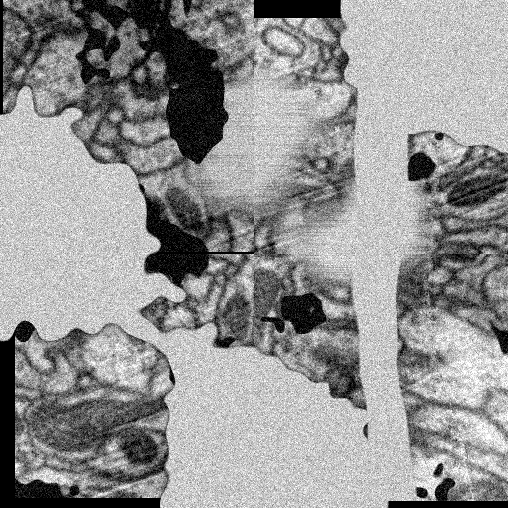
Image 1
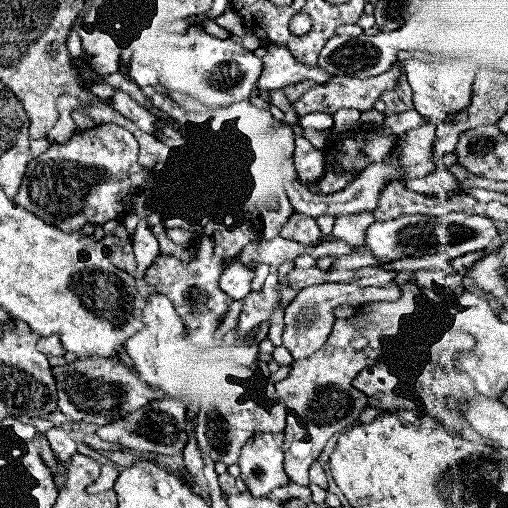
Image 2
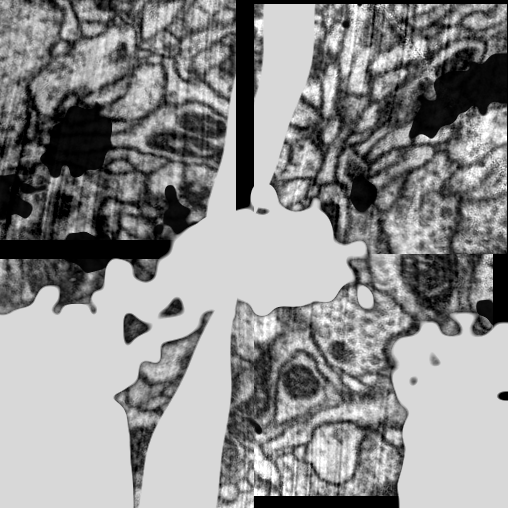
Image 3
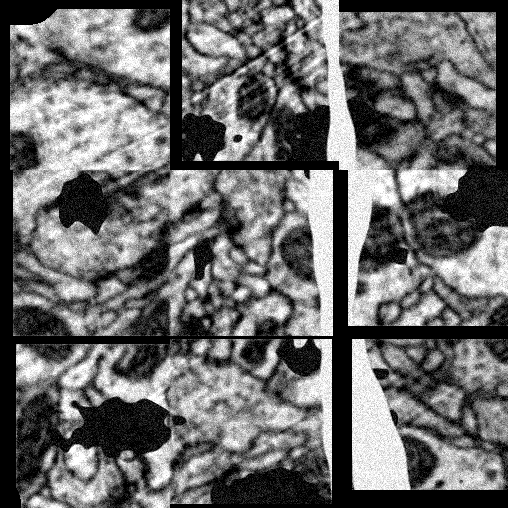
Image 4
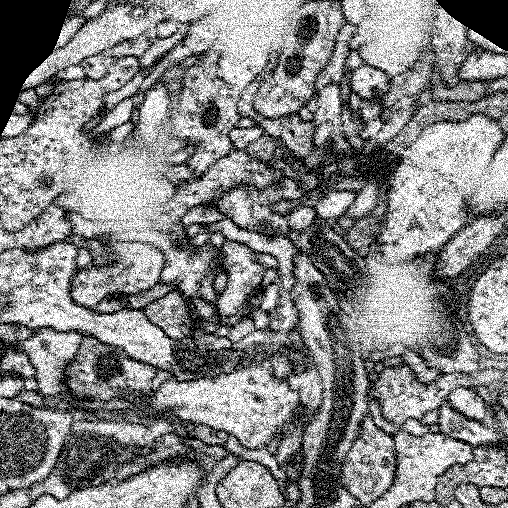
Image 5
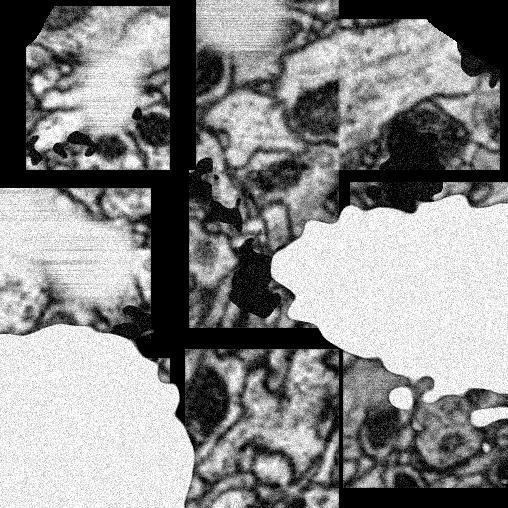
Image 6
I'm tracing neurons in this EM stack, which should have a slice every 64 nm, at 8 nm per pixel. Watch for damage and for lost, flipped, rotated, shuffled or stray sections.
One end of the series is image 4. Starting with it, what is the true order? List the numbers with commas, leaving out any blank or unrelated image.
4, 6, 2, 3, 1, 5

